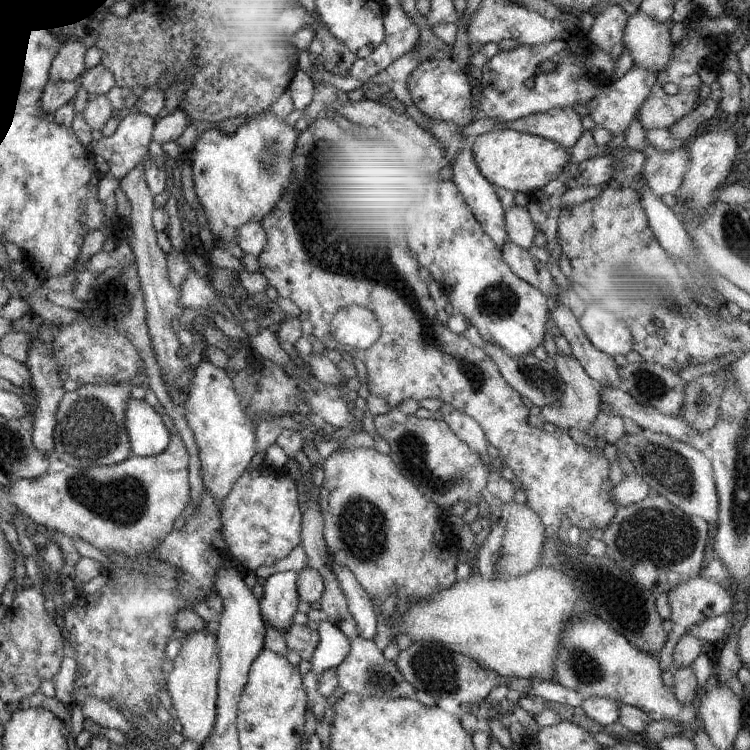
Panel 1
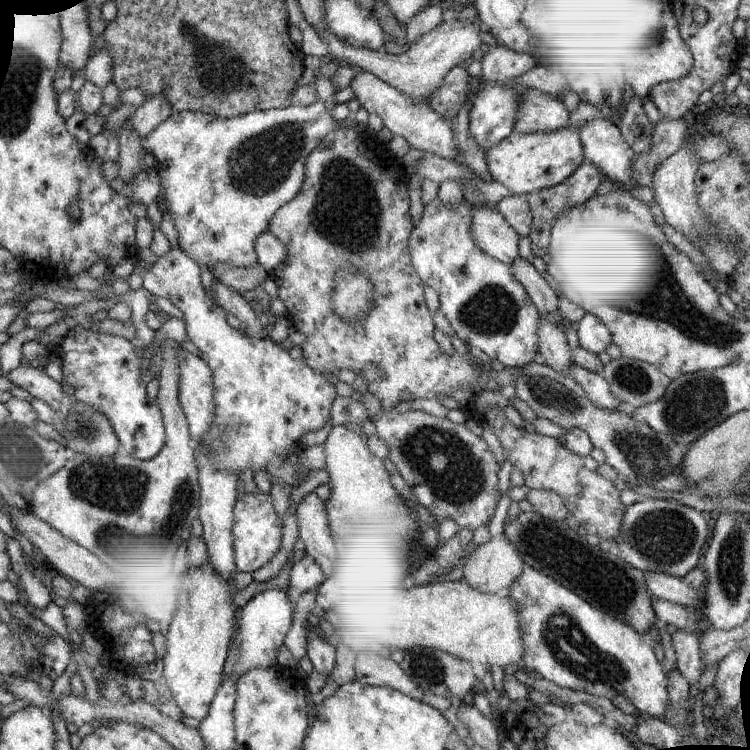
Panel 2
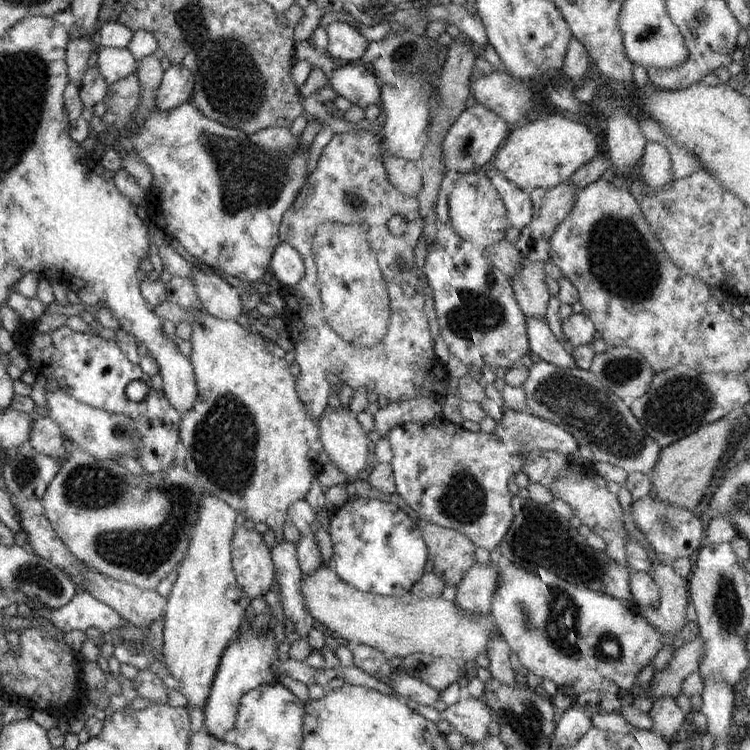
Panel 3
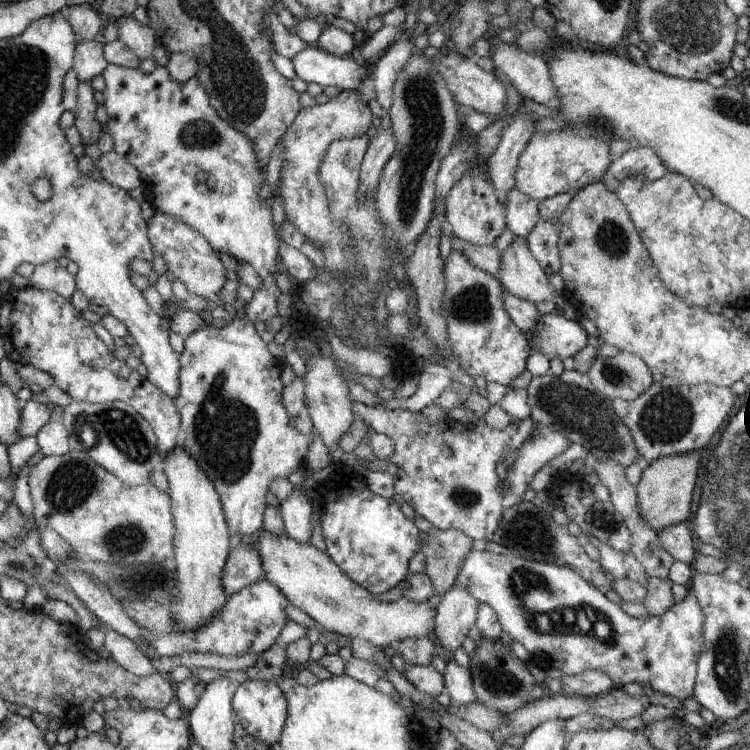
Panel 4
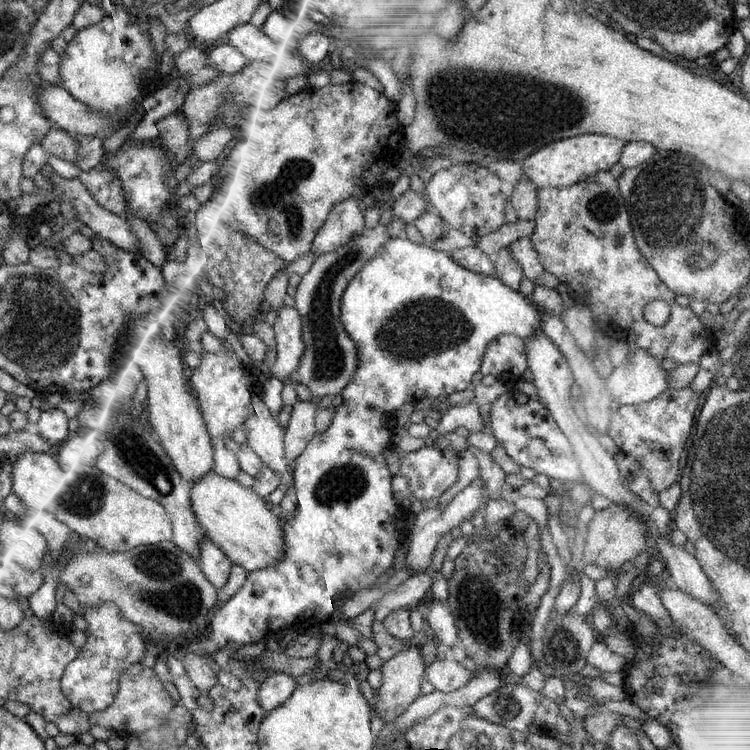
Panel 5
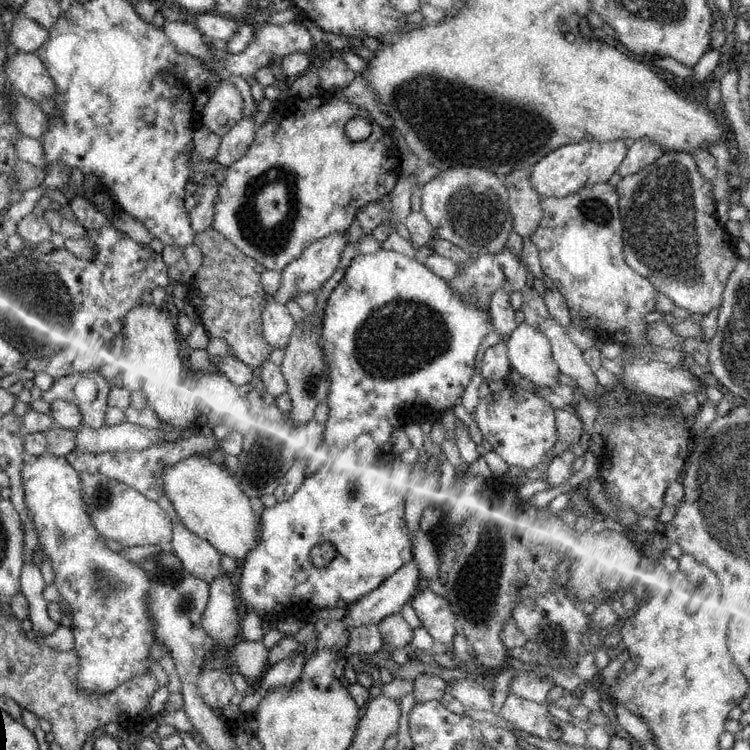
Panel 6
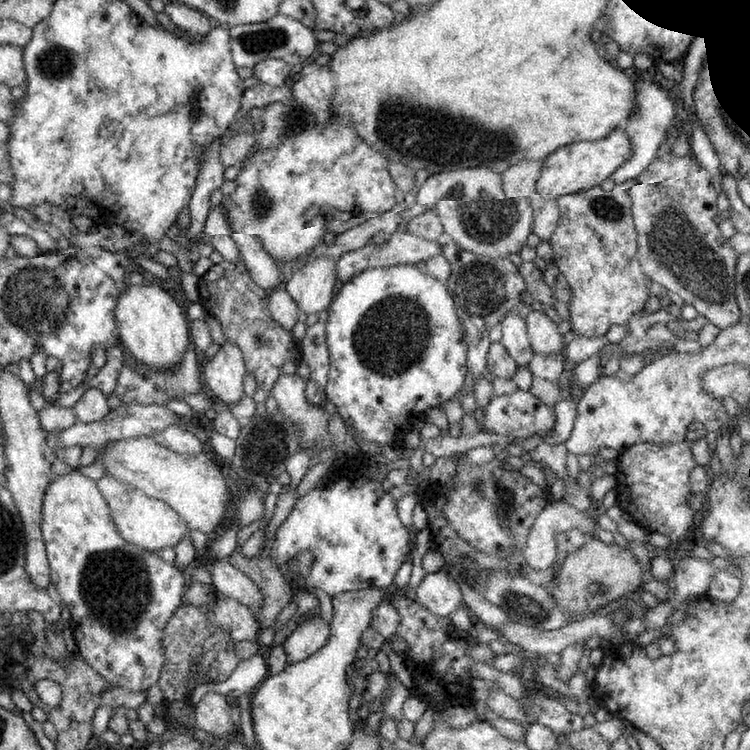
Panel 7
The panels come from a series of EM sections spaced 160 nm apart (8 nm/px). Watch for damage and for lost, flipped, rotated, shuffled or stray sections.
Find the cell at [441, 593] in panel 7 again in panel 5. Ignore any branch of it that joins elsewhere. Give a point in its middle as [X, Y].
[440, 619]

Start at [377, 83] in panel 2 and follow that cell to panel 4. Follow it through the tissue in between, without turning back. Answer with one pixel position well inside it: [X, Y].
[314, 65]

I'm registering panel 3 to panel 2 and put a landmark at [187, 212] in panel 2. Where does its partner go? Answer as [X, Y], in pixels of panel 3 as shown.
[190, 219]

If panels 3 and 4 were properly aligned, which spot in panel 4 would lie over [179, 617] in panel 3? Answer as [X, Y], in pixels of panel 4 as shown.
[176, 610]

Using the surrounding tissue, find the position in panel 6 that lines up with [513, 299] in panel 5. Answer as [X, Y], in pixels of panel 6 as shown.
[508, 309]

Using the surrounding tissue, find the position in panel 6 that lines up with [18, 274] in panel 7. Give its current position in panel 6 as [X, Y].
[3, 275]

